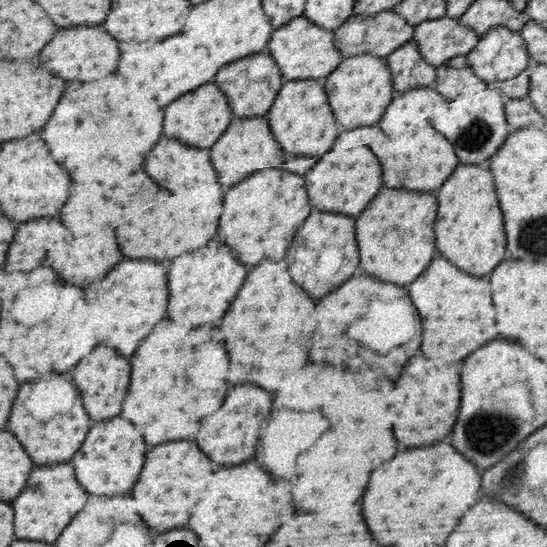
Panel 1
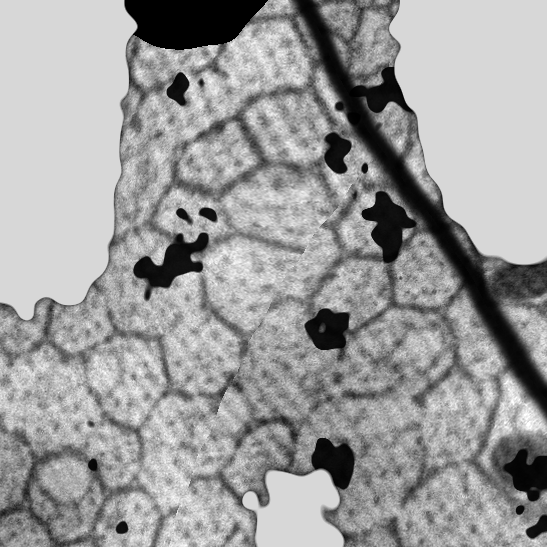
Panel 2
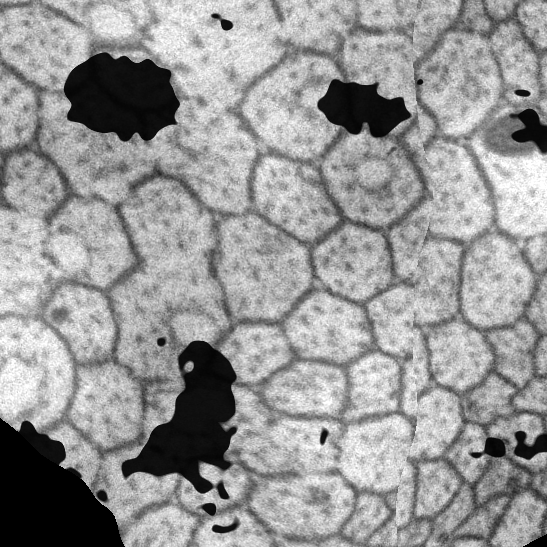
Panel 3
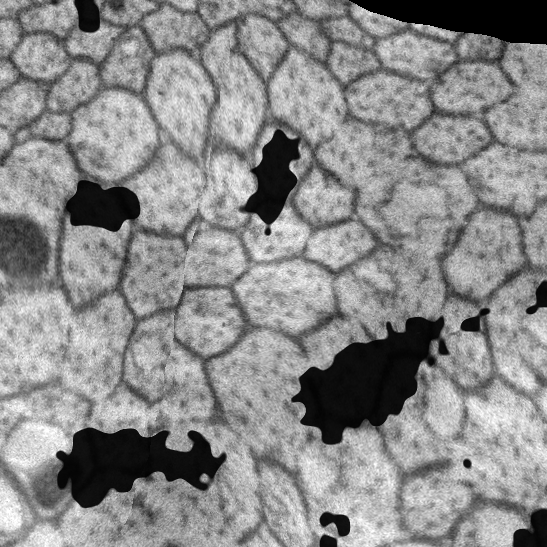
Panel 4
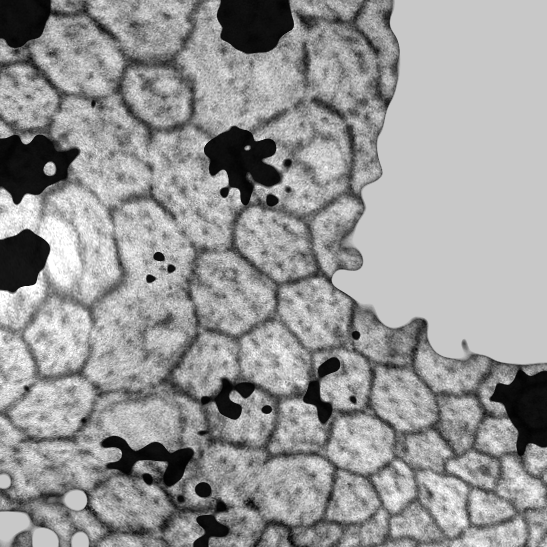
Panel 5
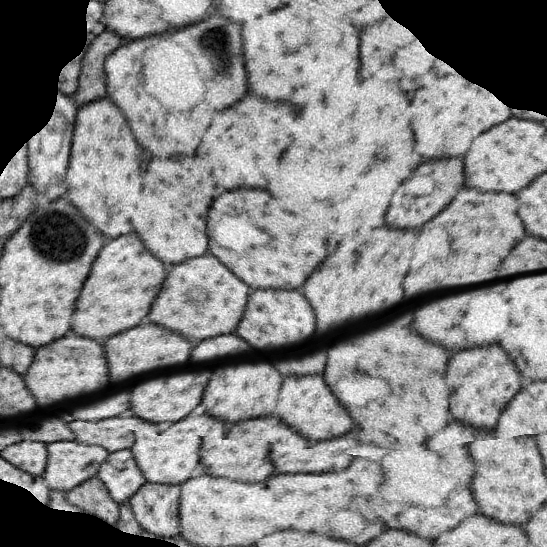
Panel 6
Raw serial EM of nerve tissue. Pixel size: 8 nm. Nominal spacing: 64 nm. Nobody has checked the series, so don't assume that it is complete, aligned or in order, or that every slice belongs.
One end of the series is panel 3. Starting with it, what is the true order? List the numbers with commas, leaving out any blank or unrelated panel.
3, 5, 6, 4, 2, 1

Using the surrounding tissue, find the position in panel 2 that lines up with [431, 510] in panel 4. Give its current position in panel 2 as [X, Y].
[118, 459]

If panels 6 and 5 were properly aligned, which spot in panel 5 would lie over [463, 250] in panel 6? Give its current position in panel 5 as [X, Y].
[102, 150]

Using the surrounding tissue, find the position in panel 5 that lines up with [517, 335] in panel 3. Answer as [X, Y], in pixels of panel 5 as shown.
[468, 409]

